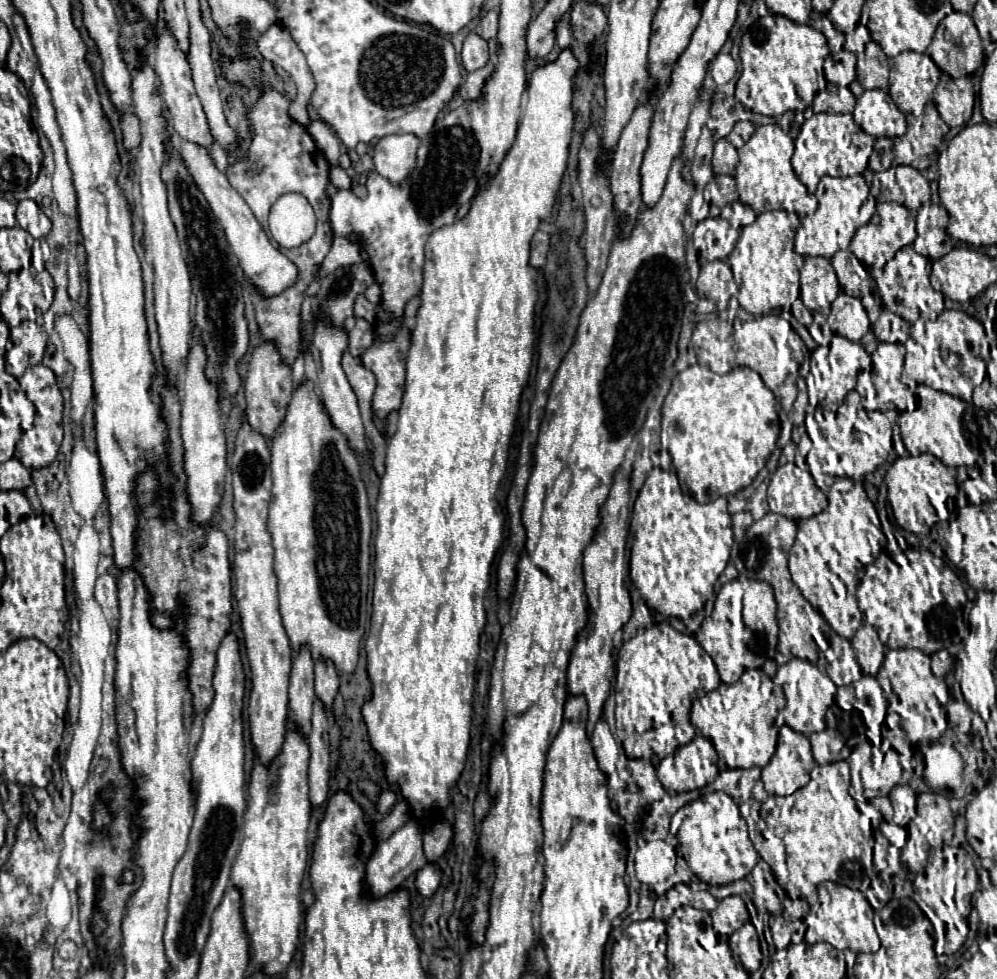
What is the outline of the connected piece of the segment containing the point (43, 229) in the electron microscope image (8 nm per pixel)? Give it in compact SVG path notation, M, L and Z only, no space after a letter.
M21 200L17 206L17 224L25 228L33 238L45 238L51 230L51 220L33 200Z

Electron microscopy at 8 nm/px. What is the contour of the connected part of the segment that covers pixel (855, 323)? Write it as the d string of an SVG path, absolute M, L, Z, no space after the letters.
M841 292L832 302L828 321L835 334L853 342L859 342L871 328L871 322L867 318L861 300L844 292Z

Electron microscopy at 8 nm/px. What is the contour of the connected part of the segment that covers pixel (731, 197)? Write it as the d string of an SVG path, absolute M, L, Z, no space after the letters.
M715 176L713 182L709 182L707 188L711 192L711 202L715 206L719 206L719 208L723 208L725 204L731 204L731 202L739 200L733 176Z

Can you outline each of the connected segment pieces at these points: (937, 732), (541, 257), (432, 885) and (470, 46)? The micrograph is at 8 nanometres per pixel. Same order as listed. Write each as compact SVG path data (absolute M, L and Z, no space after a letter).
M887 650L876 676L888 700L885 724L891 730L901 728L911 744L938 740L948 727L945 706L938 699L950 699L943 678L934 676L929 656L921 650Z
M537 230L533 234L533 240L531 240L531 258L529 258L529 264L533 268L541 268L545 264L547 252L549 252L549 234Z
M429 862L421 870L417 870L417 874L415 874L415 888L417 888L417 892L421 896L431 898L437 892L439 884L441 884L441 870L439 870L437 864Z
M475 32L467 34L465 42L463 42L463 52L461 52L461 64L467 72L475 72L479 68L483 68L489 62L489 48L487 42L477 36Z

